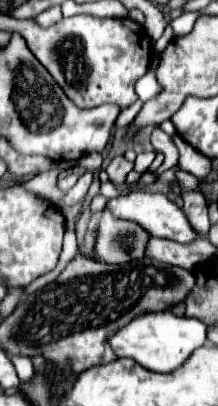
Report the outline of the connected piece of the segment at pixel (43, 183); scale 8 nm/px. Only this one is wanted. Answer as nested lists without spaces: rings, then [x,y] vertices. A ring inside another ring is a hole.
[[[60,161],[56,169],[38,174],[21,185],[38,197],[56,203],[63,197],[63,193],[56,187],[58,174],[73,166],[74,161]]]

